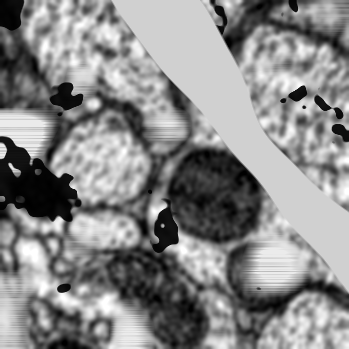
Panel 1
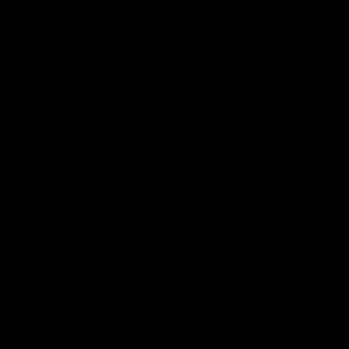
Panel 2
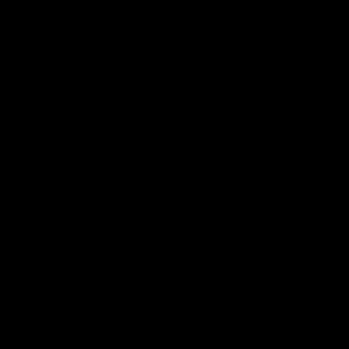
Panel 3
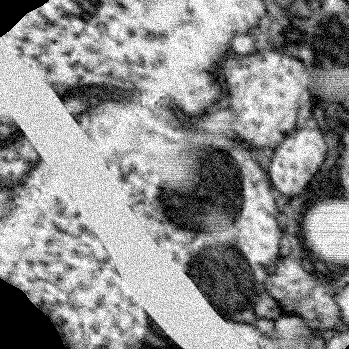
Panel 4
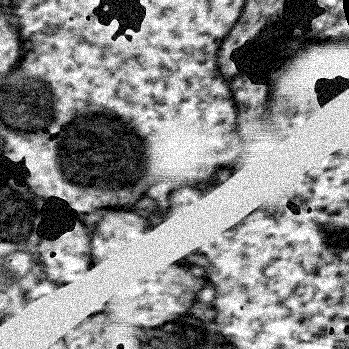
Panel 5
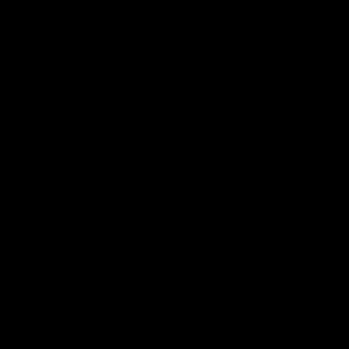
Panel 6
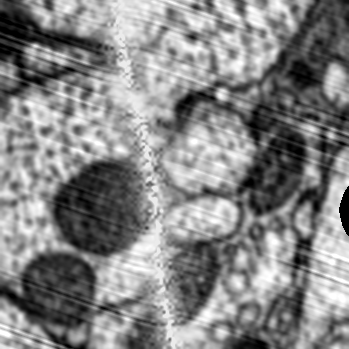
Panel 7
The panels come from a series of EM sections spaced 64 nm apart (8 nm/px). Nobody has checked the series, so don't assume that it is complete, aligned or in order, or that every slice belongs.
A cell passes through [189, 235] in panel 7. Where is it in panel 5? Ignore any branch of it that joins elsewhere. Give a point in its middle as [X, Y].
[64, 252]

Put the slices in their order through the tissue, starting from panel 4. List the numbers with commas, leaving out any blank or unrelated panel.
4, 7, 1, 5

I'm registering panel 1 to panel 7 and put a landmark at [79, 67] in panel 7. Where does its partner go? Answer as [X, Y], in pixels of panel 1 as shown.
[286, 23]

